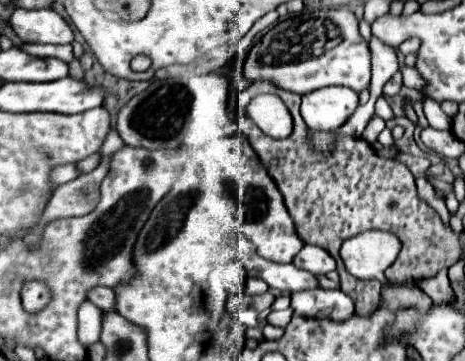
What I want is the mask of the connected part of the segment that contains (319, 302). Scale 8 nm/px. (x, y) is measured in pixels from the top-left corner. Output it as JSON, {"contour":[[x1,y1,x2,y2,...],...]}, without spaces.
{"contour":[[303,290,291,296,291,310,295,316,317,320,347,320,355,312,353,300,341,290]]}

